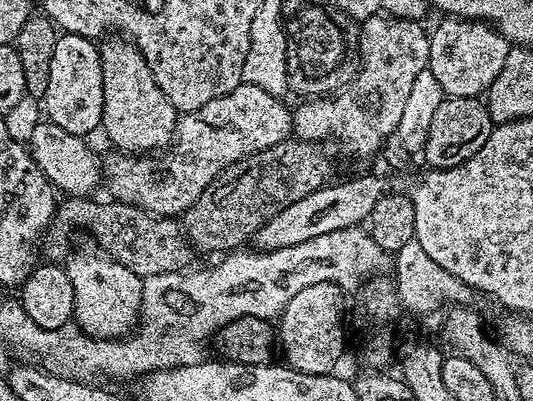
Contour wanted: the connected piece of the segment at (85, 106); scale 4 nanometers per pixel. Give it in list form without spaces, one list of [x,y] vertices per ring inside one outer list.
[[[61,34],[54,45],[54,57],[50,57],[50,85],[42,103],[48,110],[47,118],[60,125],[67,133],[88,137],[102,121],[102,65],[100,49],[93,40],[81,35]]]

